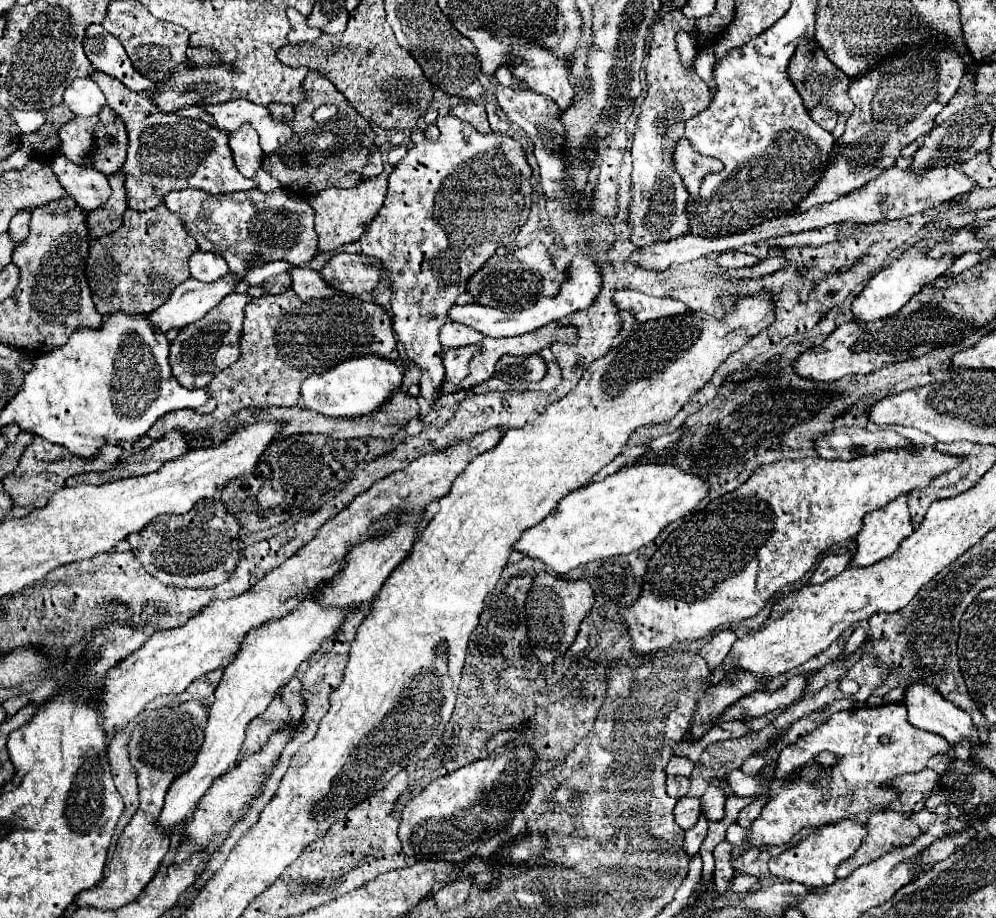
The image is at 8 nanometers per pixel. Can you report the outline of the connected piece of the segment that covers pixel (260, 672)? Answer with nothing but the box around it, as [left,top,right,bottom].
[157,598,357,828]

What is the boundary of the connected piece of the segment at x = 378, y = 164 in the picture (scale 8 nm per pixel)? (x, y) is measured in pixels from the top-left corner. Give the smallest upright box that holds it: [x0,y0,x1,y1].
[361,146,383,180]

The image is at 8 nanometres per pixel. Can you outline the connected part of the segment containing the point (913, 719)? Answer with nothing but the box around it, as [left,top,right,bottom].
[905,682,979,744]

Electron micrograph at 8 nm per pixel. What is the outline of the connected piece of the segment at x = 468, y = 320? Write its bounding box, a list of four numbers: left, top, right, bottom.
[449,256,603,338]

